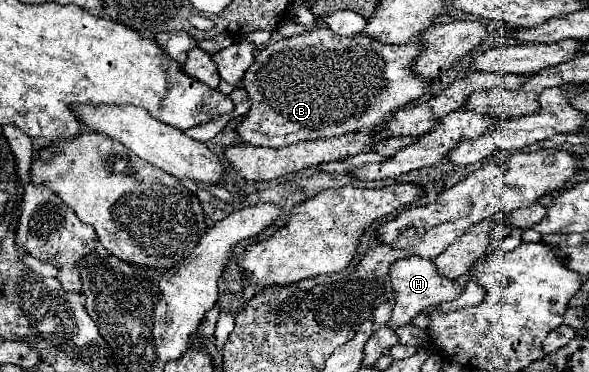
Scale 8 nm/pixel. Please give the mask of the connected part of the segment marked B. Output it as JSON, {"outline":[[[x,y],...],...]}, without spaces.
{"outline":[[[327,27],[311,29],[301,35],[269,43],[261,49],[243,77],[243,89],[247,91],[251,109],[243,121],[237,123],[235,133],[249,145],[287,147],[291,143],[307,139],[327,139],[359,129],[373,129],[385,123],[397,109],[419,99],[429,85],[413,71],[413,59],[421,53],[421,45],[383,45],[369,37],[339,37]]]}

